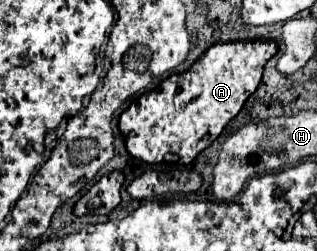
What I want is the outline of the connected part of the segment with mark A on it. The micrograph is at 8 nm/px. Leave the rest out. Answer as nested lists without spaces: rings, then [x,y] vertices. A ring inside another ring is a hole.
[[[270,40],[218,42],[210,46],[190,70],[168,76],[158,88],[140,96],[122,112],[118,126],[126,140],[126,150],[148,164],[162,162],[168,152],[178,154],[180,164],[190,164],[240,112],[248,96],[258,88],[264,64],[276,52],[278,44]]]

